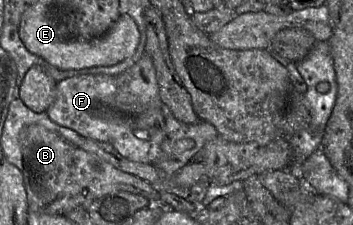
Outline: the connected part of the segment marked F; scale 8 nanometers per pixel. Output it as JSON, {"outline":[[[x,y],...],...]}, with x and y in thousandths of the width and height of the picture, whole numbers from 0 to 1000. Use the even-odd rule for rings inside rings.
{"outline":[[[241,329],[161,369],[161,422],[130,502],[159,551],[227,600],[312,636],[343,689],[391,720],[436,724],[462,698],[456,640],[467,613],[467,467],[405,502],[365,502],[329,462],[329,338]]]}

